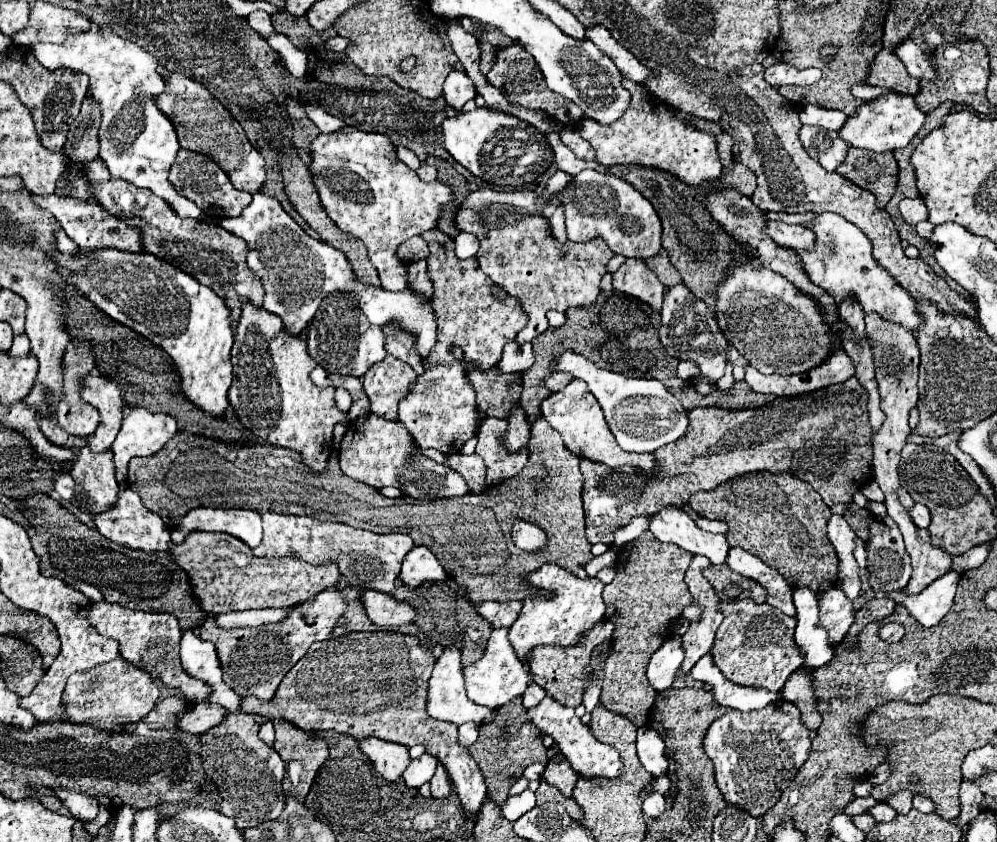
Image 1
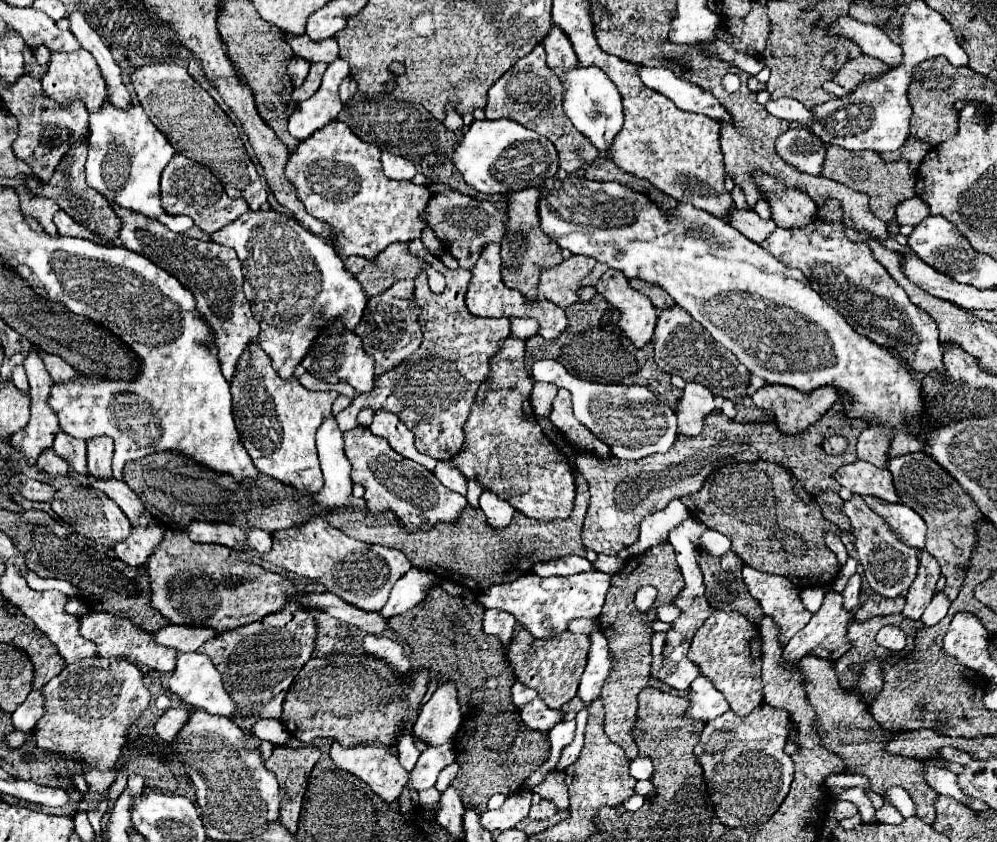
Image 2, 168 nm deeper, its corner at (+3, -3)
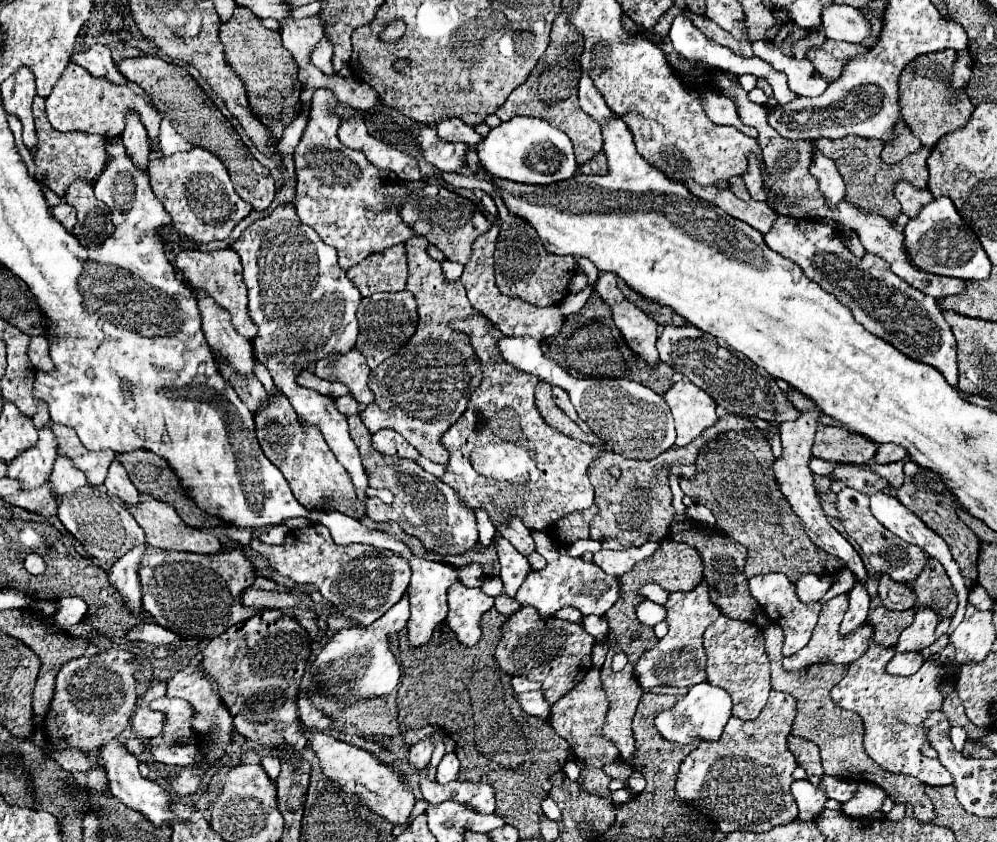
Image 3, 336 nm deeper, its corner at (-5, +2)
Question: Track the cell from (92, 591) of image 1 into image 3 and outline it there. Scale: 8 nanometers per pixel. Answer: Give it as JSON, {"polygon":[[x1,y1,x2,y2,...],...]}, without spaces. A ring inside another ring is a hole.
{"polygon":[[31,553,31,556,25,558,25,568,27,568,27,572,31,572,31,574,41,574,41,572,45,570,45,560,43,560,41,556]]}

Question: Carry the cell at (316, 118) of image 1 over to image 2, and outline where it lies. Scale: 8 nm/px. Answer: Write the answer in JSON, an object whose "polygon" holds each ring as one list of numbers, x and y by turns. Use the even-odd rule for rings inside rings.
{"polygon":[[311,63,309,75,307,75,305,83,293,91,293,99,295,99,295,101,305,101,305,99,309,99,309,97,319,89,321,77,323,77,325,69,327,69,327,63]]}

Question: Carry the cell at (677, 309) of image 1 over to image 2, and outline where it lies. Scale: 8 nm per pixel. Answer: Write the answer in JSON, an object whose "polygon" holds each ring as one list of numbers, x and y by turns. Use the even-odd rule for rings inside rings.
{"polygon":[[665,309,659,315,659,321,655,325,653,335,653,349,655,349,655,363,661,371,669,375,679,375,683,381,697,381,703,387,709,387,711,393,717,397,725,397,731,401,741,401,747,397,747,387,751,373,745,365,739,363,739,359,725,349,723,345,715,343,713,337,691,319,689,313,683,309]]}

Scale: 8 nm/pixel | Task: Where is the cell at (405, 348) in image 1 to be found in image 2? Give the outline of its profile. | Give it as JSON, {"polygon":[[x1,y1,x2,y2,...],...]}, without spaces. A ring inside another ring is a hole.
{"polygon":[[395,281,391,289,367,301,363,317,353,331,357,337,363,339,365,353,369,353,375,359,375,375,393,369,405,357,415,353,415,349,419,349,423,337,421,337,417,315,419,315,419,307,413,301,413,281]]}

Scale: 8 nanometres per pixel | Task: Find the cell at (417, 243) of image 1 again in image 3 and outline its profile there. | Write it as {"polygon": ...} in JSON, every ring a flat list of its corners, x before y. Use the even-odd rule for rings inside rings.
{"polygon":[[403,244,371,254,347,270,347,278,359,288,363,296,405,290,407,276,407,252]]}

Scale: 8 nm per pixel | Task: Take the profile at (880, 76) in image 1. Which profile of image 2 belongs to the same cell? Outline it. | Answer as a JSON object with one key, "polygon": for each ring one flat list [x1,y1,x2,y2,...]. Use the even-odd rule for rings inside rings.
{"polygon":[[861,55,861,57,855,57,855,59,849,59,835,75,833,75,833,81,837,85,841,85,843,89,855,89,859,85,861,79,867,79,867,77,879,77,881,73,887,71,887,65,875,57,867,57,867,55]]}

